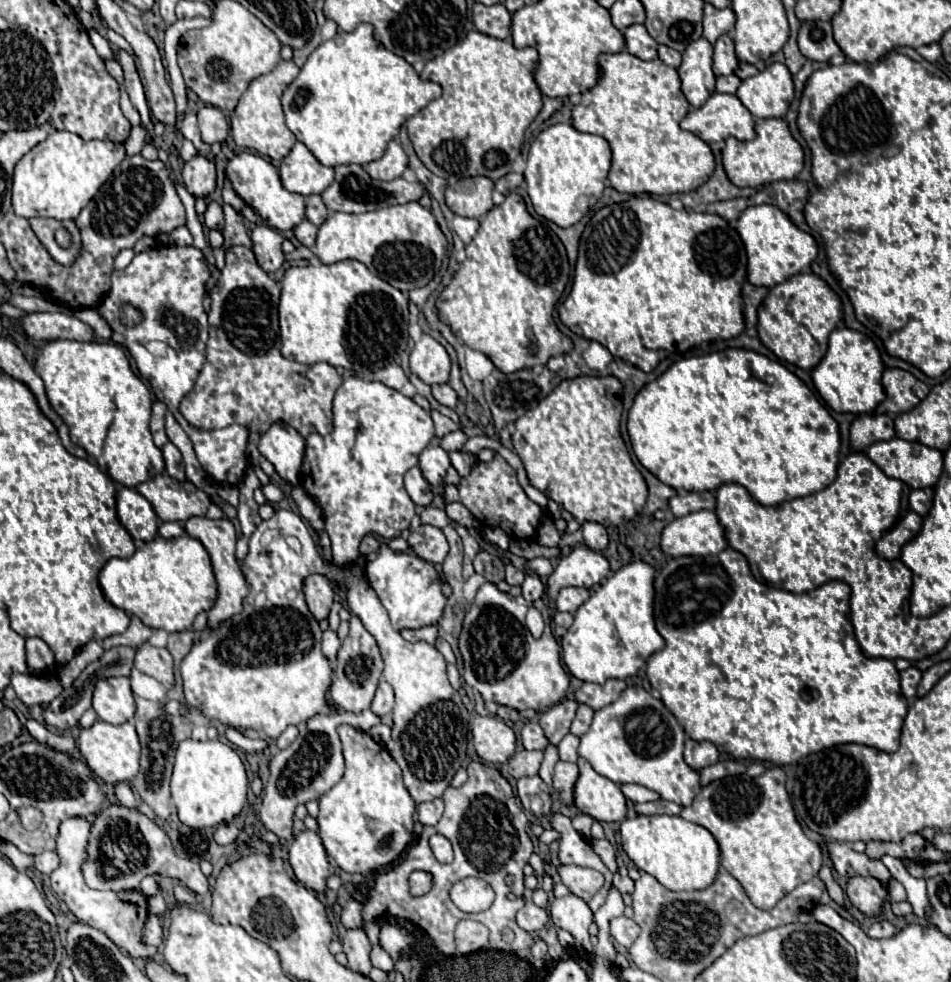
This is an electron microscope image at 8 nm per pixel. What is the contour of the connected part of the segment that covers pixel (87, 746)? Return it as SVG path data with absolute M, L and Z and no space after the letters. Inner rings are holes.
M96 721L90 729L82 729L78 735L78 747L82 757L86 759L88 767L102 777L106 783L120 783L130 781L138 775L140 769L140 743L134 729L134 723L122 723L122 725L110 725L104 721Z

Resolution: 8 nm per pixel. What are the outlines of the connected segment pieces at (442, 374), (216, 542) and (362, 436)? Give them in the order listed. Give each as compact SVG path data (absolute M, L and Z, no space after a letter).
M422 333L410 355L410 369L428 385L446 383L450 377L450 357L434 337Z
M208 517L188 519L184 523L184 527L186 527L190 537L202 541L202 545L206 547L206 551L210 553L210 559L212 559L214 575L216 575L216 581L218 581L218 599L216 599L214 607L208 611L208 629L216 629L222 621L226 621L232 615L242 611L242 601L250 593L248 583L244 579L244 573L240 569L240 561L236 559L236 531L234 531L234 525L228 519L214 521L214 519L208 519Z
M346 377L334 397L333 429L328 435L308 435L306 455L300 473L302 487L318 501L324 511L326 533L332 541L334 565L350 565L358 559L358 545L364 535L376 533L384 539L394 539L410 527L416 515L416 505L404 489L404 473L418 465L420 453L434 437L434 423L428 411L416 405L410 397L380 383Z

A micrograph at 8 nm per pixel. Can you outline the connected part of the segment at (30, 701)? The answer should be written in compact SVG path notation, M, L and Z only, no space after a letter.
M14 675L12 687L18 699L28 707L50 703L62 693L62 685L58 683L58 679L46 675Z

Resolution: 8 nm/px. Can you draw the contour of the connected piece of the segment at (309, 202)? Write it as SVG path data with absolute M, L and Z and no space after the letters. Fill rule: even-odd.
M322 195L306 197L306 219L310 219L316 227L320 227L328 217L328 209L322 201Z

